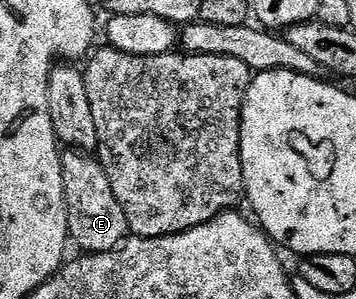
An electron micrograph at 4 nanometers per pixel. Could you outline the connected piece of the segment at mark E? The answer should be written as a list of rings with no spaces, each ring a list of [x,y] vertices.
[[[71,148],[62,153],[61,165],[65,200],[70,208],[70,233],[74,243],[79,244],[79,250],[87,254],[110,252],[124,243],[130,235],[129,219],[115,197],[114,187],[111,186],[104,164],[86,151]]]

